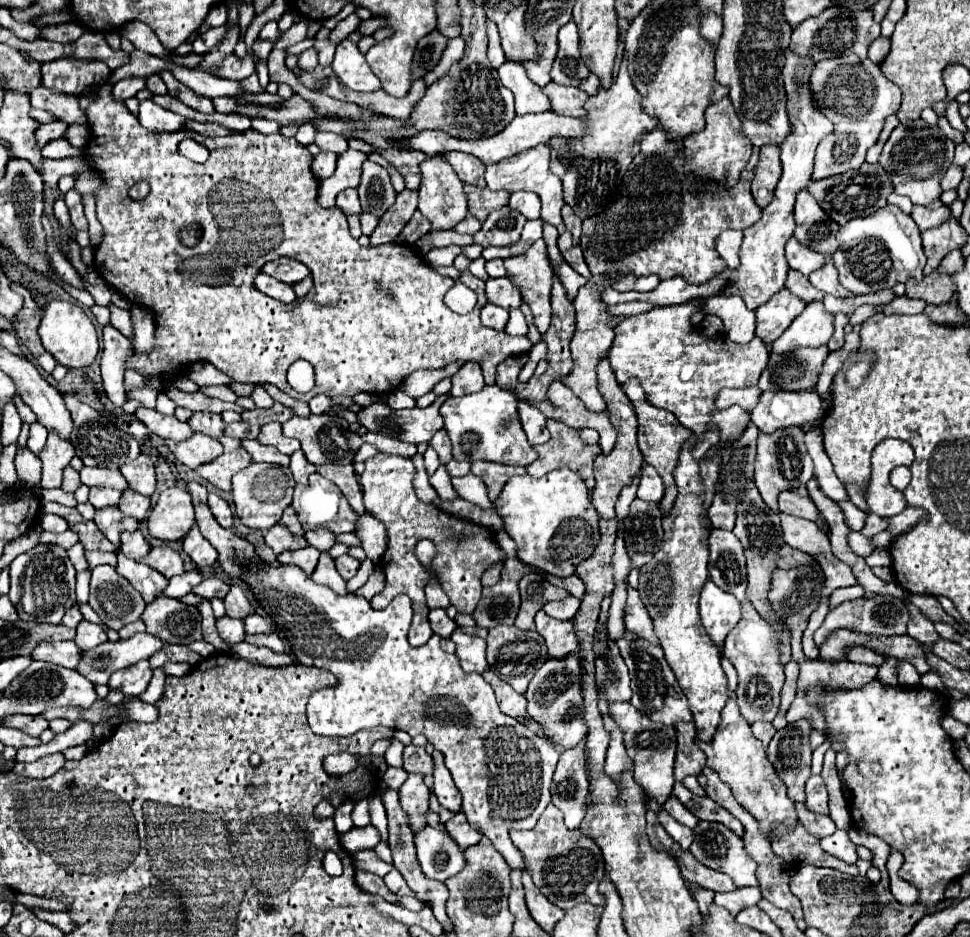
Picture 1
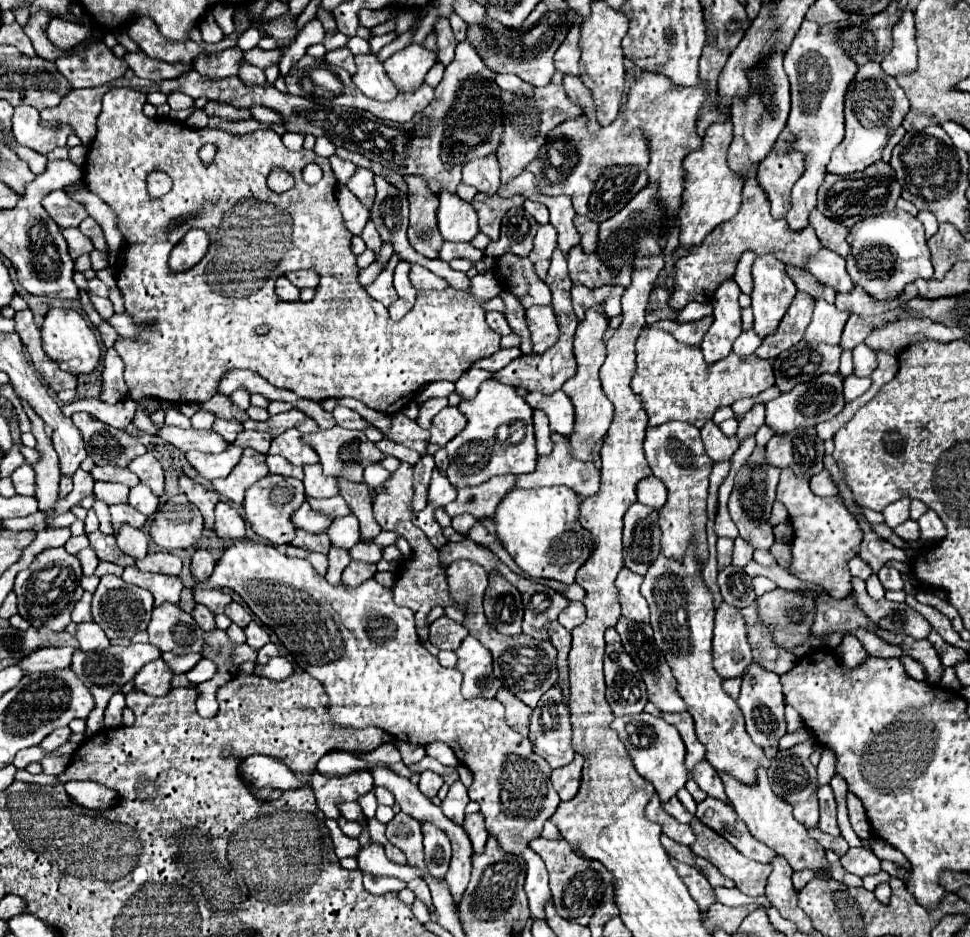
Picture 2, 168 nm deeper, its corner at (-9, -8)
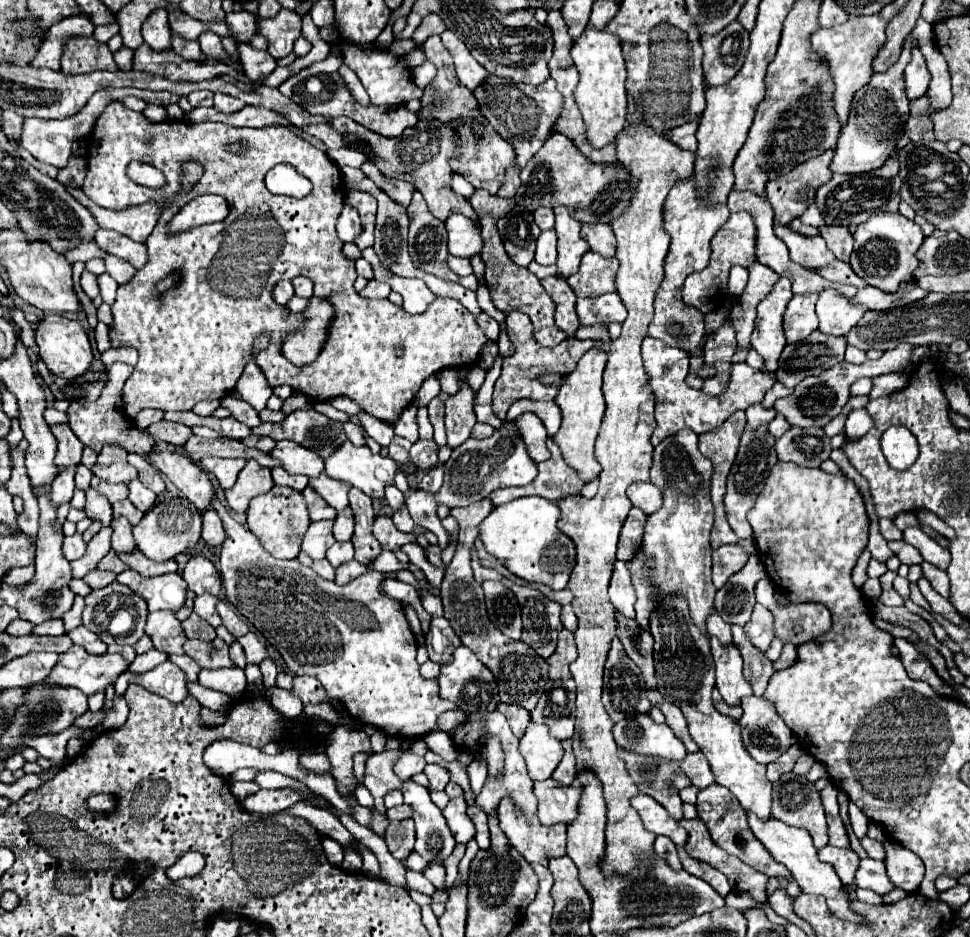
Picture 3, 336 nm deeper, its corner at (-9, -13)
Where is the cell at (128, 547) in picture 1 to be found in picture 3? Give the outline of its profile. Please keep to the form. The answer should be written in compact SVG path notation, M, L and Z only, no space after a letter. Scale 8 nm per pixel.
M125 517L113 519L113 549L115 553L129 553L135 549L135 541L133 541L133 533L131 533L131 525Z

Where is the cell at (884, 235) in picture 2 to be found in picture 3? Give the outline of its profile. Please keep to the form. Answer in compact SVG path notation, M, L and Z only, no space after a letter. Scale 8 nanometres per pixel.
M879 213L861 223L853 233L853 239L855 249L851 255L851 267L869 285L885 293L895 293L899 289L899 283L903 283L905 279L915 279L913 271L919 265L917 249L925 239L917 223L905 219L901 213Z

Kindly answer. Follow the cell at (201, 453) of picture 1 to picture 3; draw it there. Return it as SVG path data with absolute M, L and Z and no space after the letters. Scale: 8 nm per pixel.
M205 457L205 459L201 459L199 463L201 463L201 467L203 467L207 473L211 473L211 475L219 481L219 485L221 485L223 489L229 489L229 487L233 487L239 471L243 469L243 465L245 465L247 461L245 461L245 459Z

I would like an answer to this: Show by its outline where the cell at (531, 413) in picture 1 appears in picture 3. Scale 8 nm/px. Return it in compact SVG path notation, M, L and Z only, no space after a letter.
M523 413L521 417L517 417L517 427L519 427L519 433L523 435L525 439L525 445L527 445L527 451L529 455L541 463L541 461L547 461L549 459L549 449L545 447L545 441L547 441L547 431L545 431L545 425L541 423L541 419L535 415L535 413Z

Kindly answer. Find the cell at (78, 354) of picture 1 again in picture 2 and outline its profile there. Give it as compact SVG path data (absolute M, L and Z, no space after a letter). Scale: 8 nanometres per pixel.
M51 308L45 314L45 322L41 326L41 340L45 354L59 364L61 370L69 374L89 374L95 370L99 358L101 358L101 346L95 338L93 328L87 324L87 320L75 312L75 310L63 310L63 308Z

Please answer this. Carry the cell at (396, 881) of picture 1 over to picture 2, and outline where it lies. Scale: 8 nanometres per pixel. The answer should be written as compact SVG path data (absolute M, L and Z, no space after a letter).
M415 878L415 880L411 880L411 882L407 884L407 888L409 888L409 890L413 890L413 892L415 892L415 896L417 896L419 900L423 900L423 902L427 902L427 904L431 906L431 894L429 894L429 888L427 888L425 880Z

